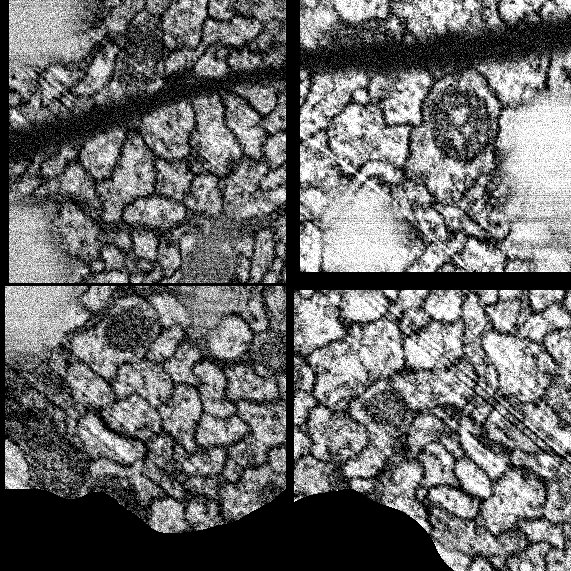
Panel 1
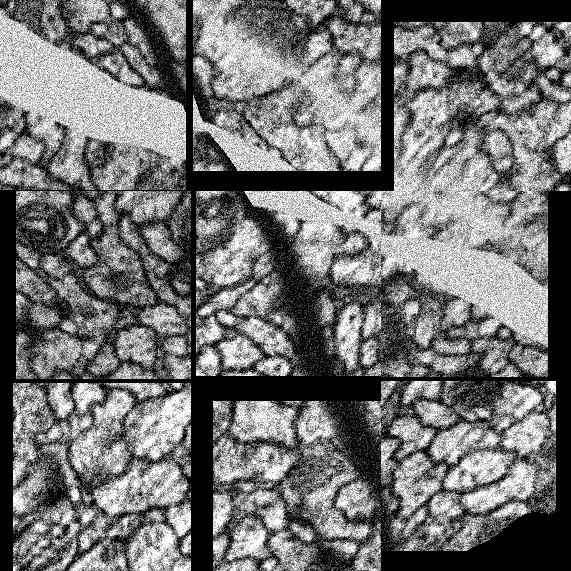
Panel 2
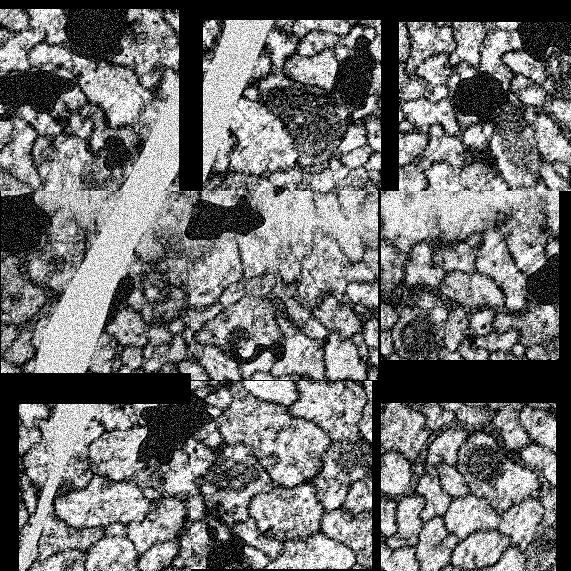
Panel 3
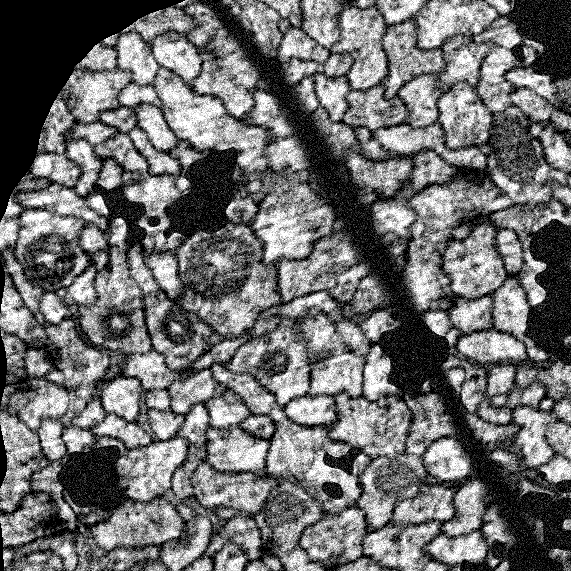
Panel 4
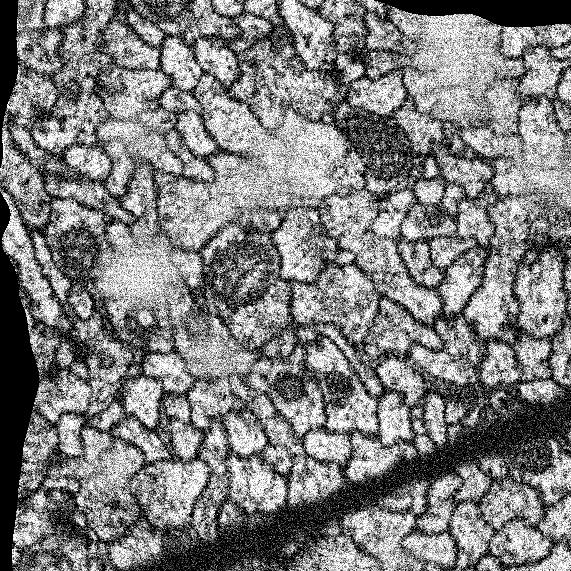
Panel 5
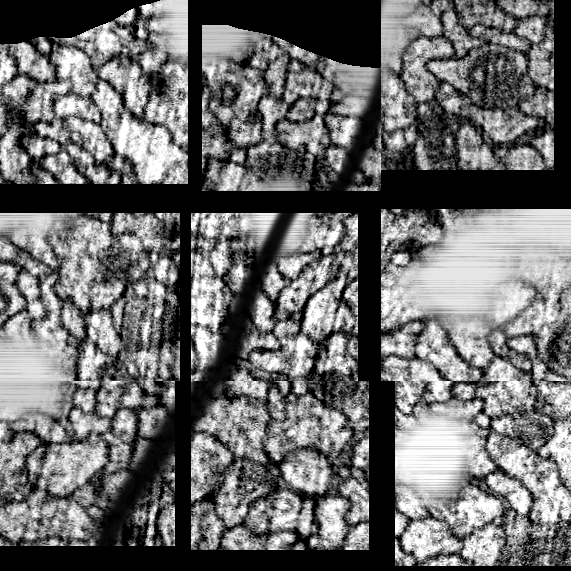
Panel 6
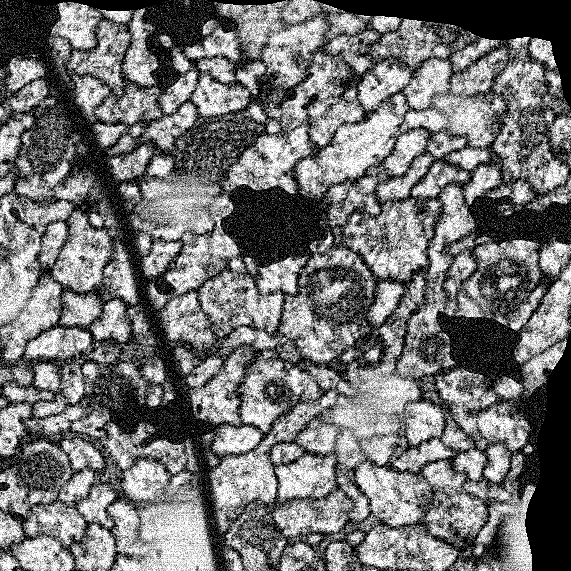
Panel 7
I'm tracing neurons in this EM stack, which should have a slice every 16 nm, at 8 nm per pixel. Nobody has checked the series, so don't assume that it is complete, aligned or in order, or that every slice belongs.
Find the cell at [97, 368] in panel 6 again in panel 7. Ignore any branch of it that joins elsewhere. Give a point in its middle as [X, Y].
[374, 358]

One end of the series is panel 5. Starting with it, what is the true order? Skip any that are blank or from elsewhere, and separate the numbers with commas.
5, 1, 4, 7, 2, 3, 6

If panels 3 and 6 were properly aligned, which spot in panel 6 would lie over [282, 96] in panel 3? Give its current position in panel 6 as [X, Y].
[271, 162]

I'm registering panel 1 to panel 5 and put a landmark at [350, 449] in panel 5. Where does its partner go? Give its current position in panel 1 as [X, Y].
[341, 307]

